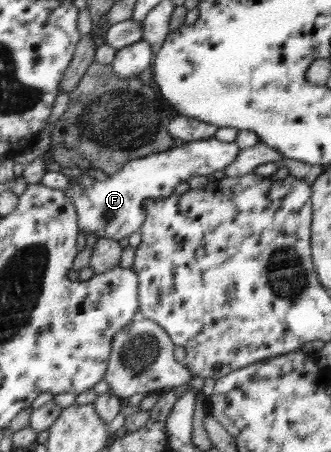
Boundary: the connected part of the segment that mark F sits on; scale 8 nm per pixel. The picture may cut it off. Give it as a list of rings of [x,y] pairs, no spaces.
[[[214,138],[184,143],[176,149],[129,161],[118,173],[108,176],[104,181],[96,180],[91,187],[84,188],[79,182],[79,186],[70,183],[64,191],[75,205],[80,229],[86,237],[94,233],[98,238],[109,237],[120,241],[140,231],[151,203],[166,200],[174,194],[176,185],[187,182],[191,177],[207,176],[214,171],[224,170],[236,160],[239,153],[239,147],[234,142]]]

